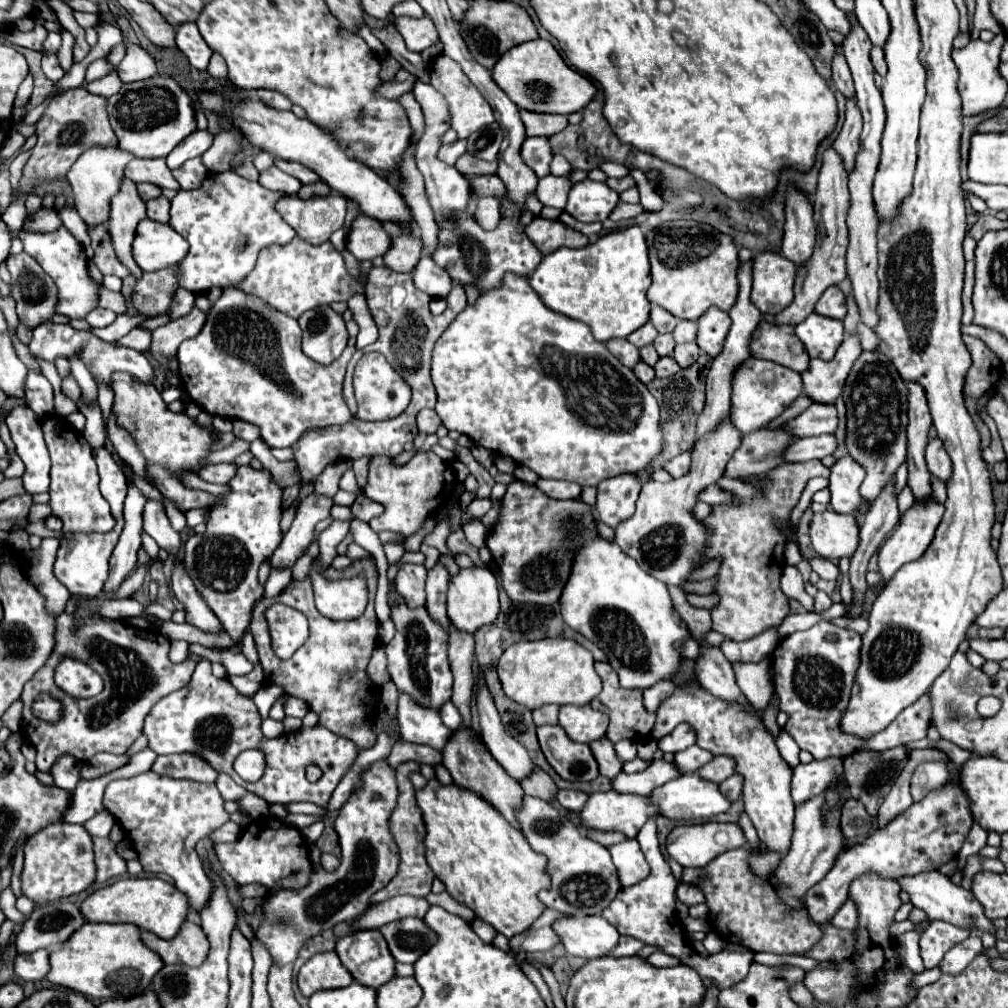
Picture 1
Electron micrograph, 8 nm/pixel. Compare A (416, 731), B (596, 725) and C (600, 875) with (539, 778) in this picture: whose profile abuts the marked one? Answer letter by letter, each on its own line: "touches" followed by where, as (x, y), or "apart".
A: apart
B: apart
C: touches (538, 798)

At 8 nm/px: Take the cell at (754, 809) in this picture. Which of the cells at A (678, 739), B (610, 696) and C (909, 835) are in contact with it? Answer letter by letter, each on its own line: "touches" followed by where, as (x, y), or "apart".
A: touches (679, 724)
B: touches (653, 726)
C: apart

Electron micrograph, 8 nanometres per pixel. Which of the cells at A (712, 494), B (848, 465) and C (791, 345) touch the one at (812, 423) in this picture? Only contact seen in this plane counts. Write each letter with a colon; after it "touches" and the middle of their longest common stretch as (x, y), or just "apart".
A: apart
B: apart
C: apart

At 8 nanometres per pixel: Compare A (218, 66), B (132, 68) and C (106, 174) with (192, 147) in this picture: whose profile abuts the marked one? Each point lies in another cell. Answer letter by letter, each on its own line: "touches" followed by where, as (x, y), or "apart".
A: apart
B: apart
C: apart

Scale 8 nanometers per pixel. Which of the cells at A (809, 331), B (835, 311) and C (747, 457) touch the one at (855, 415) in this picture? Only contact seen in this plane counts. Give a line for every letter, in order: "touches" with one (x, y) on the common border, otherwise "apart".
A: apart
B: apart
C: apart

